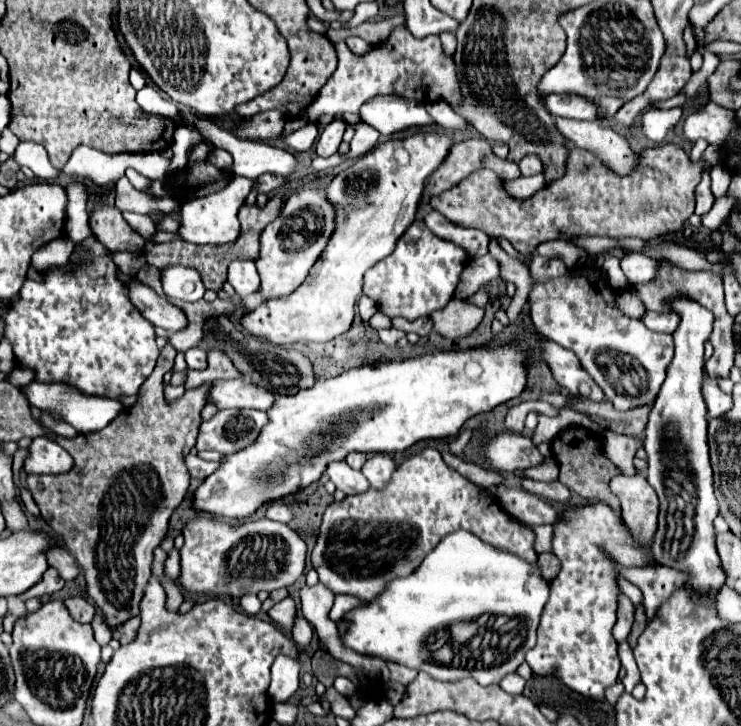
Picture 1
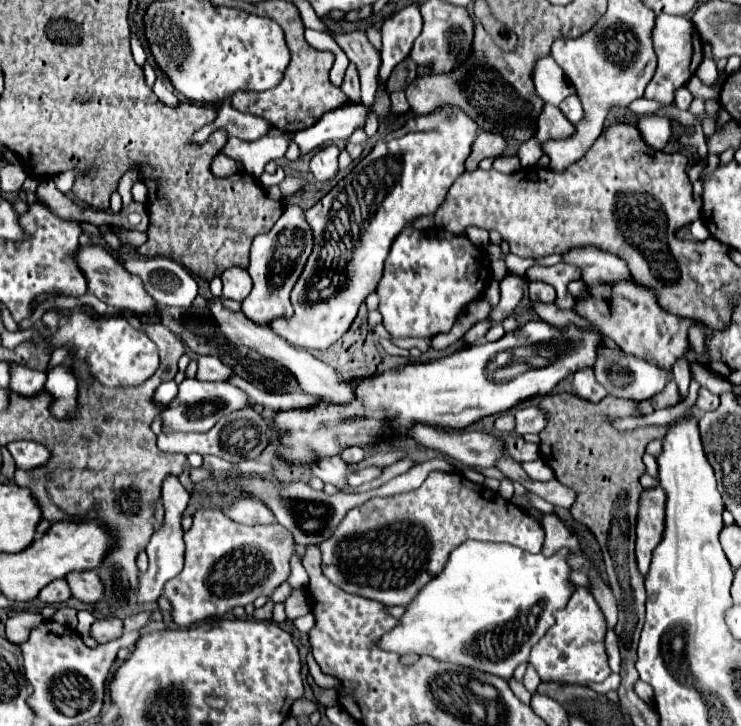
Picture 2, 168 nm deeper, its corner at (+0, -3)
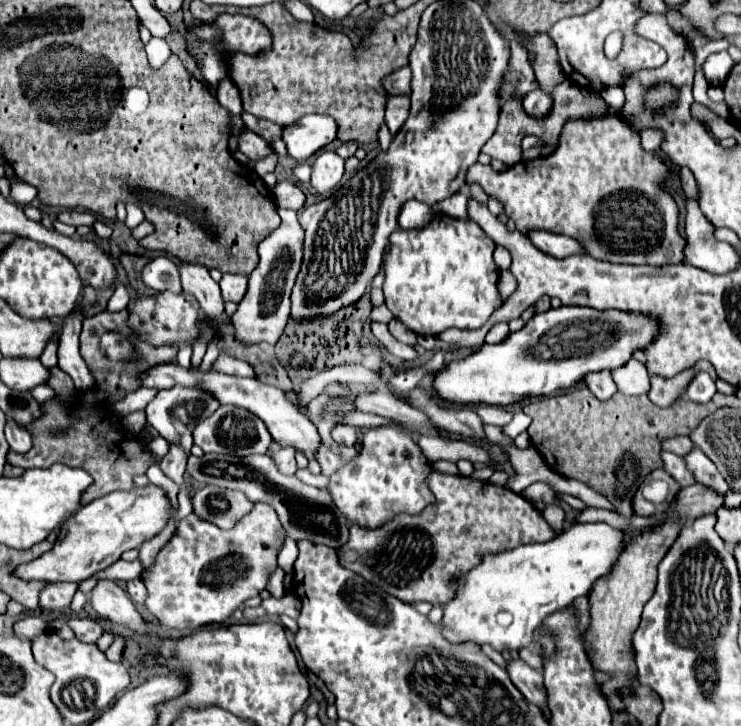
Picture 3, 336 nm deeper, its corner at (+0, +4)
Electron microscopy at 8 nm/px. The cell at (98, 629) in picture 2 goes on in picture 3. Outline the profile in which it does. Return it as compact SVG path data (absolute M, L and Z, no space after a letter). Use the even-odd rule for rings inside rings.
M74 617L68 621L68 627L76 633L80 641L86 641L86 643L96 643L98 637L104 633L104 629L90 617Z

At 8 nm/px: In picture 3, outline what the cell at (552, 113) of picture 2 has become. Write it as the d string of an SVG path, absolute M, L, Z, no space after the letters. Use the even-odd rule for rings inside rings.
M532 91L532 93L528 93L528 95L524 97L522 105L524 105L524 111L526 111L532 119L544 119L544 117L548 117L548 113L552 111L554 101L552 101L552 97L546 95L544 91Z

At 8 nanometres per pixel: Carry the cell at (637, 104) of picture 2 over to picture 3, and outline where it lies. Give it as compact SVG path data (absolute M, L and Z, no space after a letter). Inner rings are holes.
M604 89L600 92L600 96L604 97L614 107L620 107L624 103L624 95L620 89Z

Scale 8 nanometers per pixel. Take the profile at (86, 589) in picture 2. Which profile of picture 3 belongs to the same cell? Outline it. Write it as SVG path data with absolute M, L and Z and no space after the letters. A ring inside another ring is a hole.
M98 579L96 587L90 591L90 603L98 615L108 617L118 625L126 625L136 633L148 633L146 621L136 611L128 593L116 581Z

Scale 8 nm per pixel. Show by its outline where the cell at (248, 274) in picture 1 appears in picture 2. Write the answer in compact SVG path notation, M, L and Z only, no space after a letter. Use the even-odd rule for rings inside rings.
M228 268L222 272L222 296L228 300L242 302L252 290L252 280L244 268Z

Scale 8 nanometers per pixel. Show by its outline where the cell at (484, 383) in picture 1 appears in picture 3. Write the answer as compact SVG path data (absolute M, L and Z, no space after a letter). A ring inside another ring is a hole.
M558 307L532 317L520 331L510 333L502 343L484 343L476 353L460 361L450 361L444 369L434 375L432 387L442 401L458 405L512 405L526 397L550 395L556 389L572 387L576 381L584 379L586 373L616 369L624 365L636 349L644 349L656 335L656 325L644 315L624 313L624 311L596 311L592 307Z

